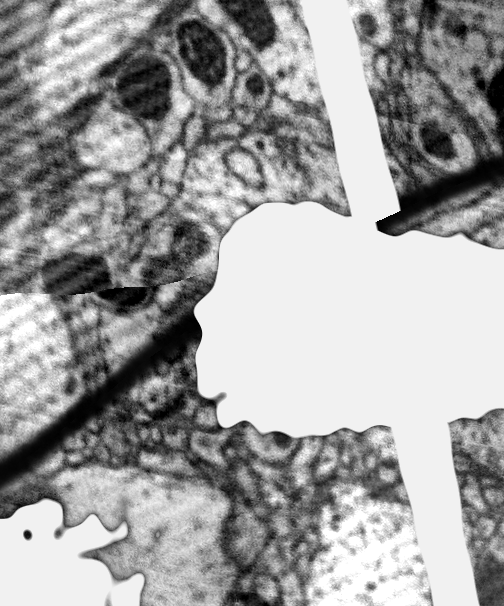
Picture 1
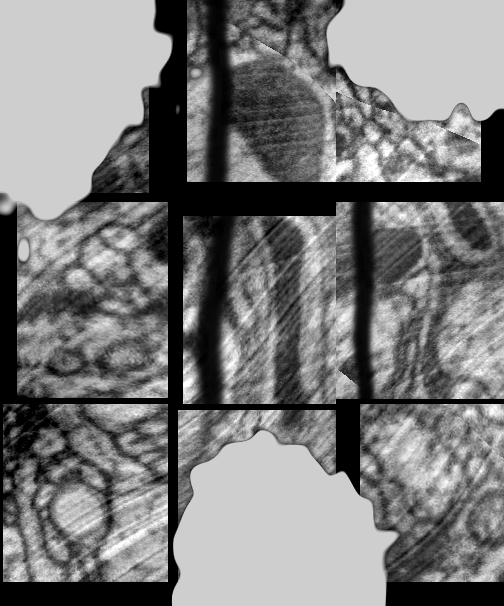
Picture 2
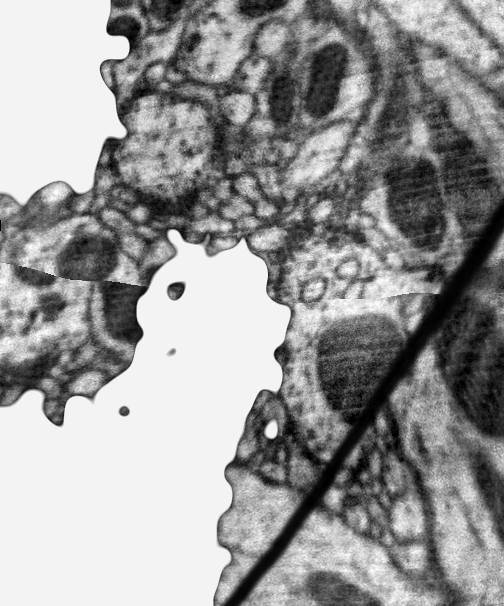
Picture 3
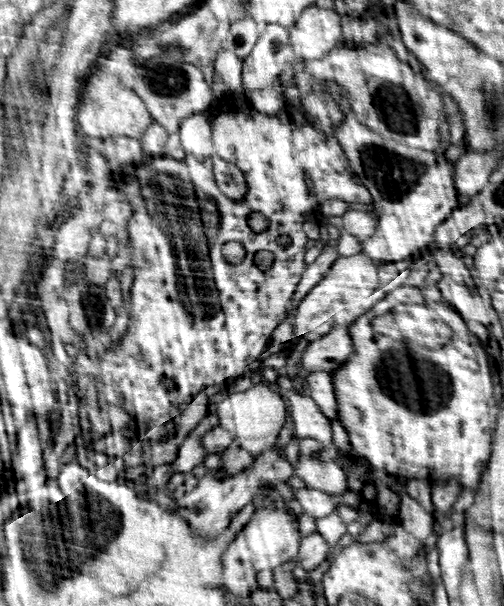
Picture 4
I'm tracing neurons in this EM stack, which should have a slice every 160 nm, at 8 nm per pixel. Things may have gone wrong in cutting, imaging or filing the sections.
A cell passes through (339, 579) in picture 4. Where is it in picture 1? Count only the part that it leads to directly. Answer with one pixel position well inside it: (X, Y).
(373, 581)

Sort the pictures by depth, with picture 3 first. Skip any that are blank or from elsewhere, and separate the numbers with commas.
3, 1, 2, 4

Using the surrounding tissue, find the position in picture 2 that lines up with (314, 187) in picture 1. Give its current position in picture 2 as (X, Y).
(37, 353)

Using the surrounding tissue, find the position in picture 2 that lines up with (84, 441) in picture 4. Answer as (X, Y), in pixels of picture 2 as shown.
(251, 15)

